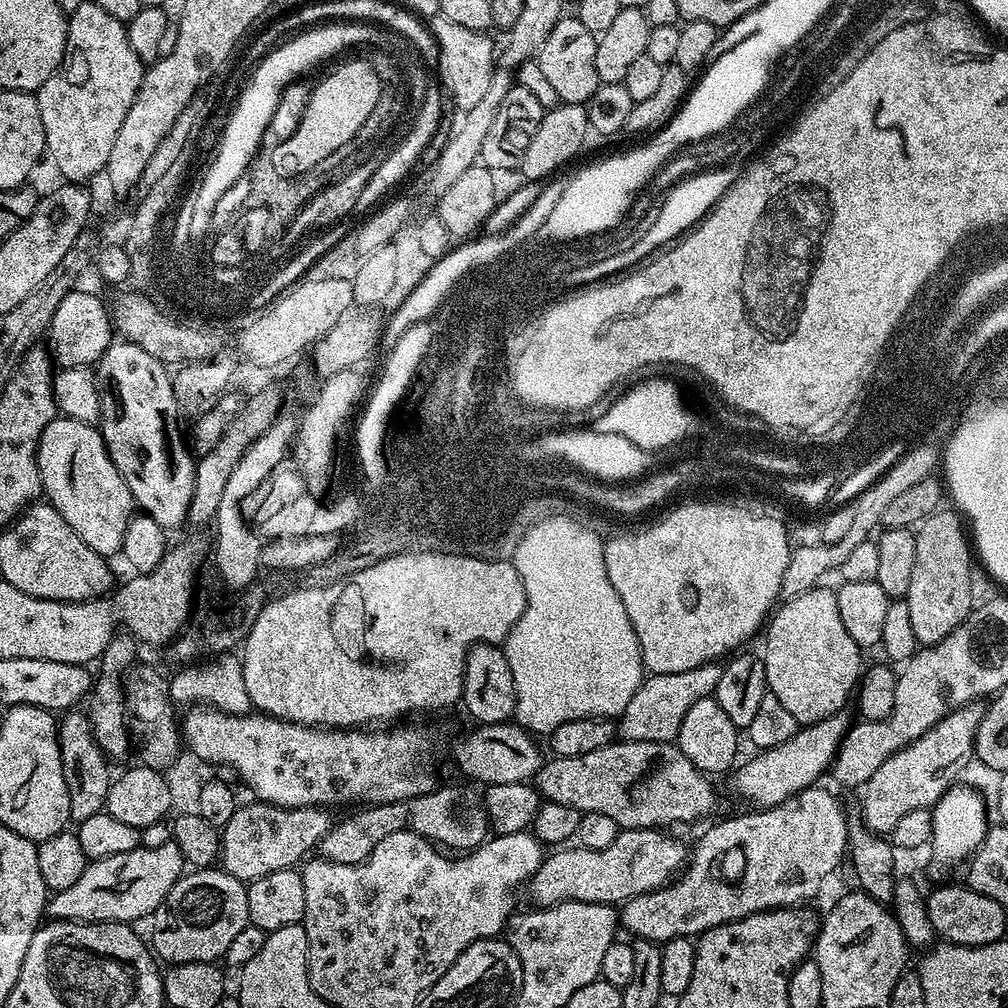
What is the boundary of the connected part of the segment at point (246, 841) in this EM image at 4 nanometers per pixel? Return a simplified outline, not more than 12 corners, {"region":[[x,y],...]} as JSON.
{"region":[[241,803],[218,861],[245,882],[319,849],[323,807]]}

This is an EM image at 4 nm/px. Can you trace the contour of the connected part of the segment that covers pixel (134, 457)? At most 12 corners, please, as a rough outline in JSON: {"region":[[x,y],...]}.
{"region":[[113,342],[98,427],[135,507],[185,523],[196,460],[169,369]]}

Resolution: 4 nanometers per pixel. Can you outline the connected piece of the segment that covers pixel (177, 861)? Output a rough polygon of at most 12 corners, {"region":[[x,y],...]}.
{"region":[[174,842],[93,860],[53,920],[151,917],[185,875]]}

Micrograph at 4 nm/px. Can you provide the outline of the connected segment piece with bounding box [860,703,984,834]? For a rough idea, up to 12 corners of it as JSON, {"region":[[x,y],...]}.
{"region":[[955,708],[862,786],[864,827],[935,808],[974,760],[984,708]]}

